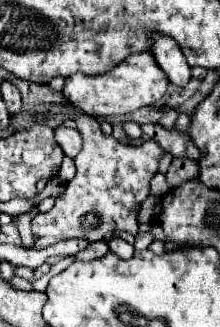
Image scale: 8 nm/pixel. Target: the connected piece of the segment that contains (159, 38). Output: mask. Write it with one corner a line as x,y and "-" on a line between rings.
163,34
153,36
155,44
151,52
155,54
157,64
163,68
171,84
185,86
191,80
191,66
187,66
187,60
183,58
183,52
179,50
177,42
173,38
167,38

